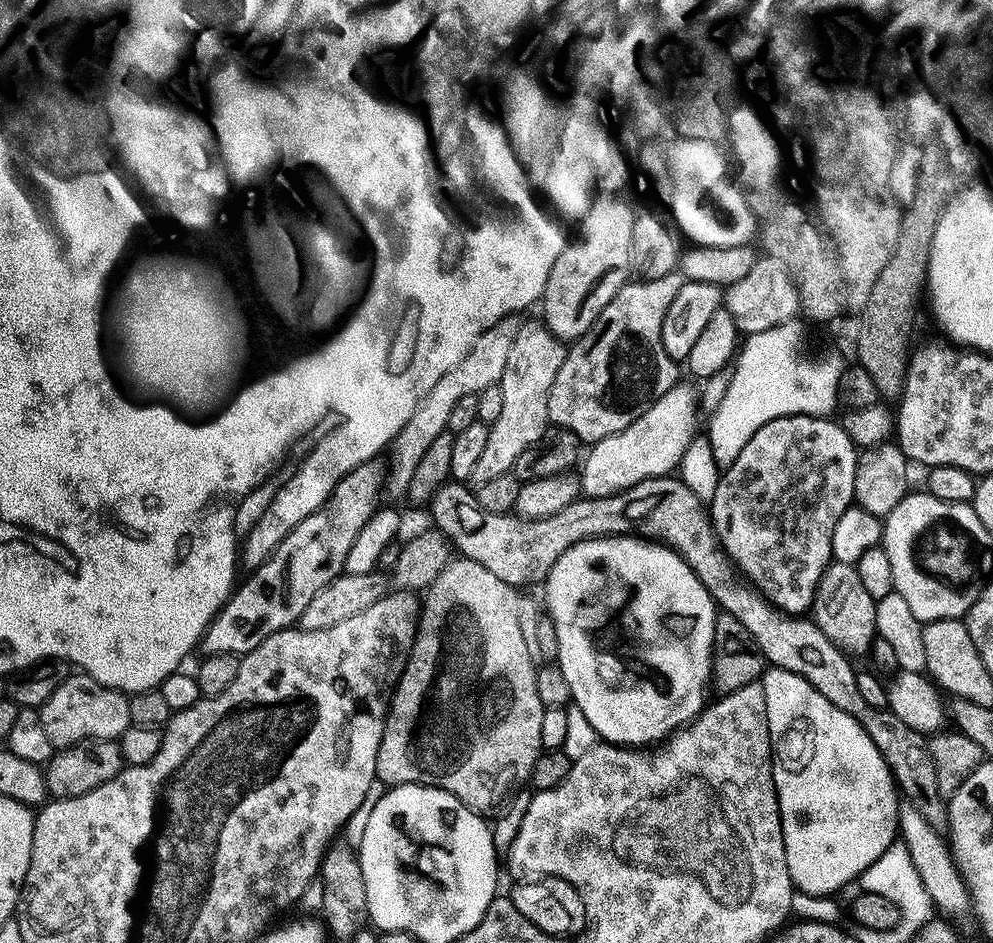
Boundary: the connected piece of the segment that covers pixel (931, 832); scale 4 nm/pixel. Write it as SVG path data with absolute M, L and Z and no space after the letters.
M908 801L899 803L899 818L897 829L901 841L907 846L907 852L914 862L916 872L922 878L923 888L926 890L929 901L942 911L945 917L954 919L965 913L968 914L971 907L971 897L968 895L967 885L959 874L959 869L952 859L951 849L945 837L935 828L932 828L926 818Z

